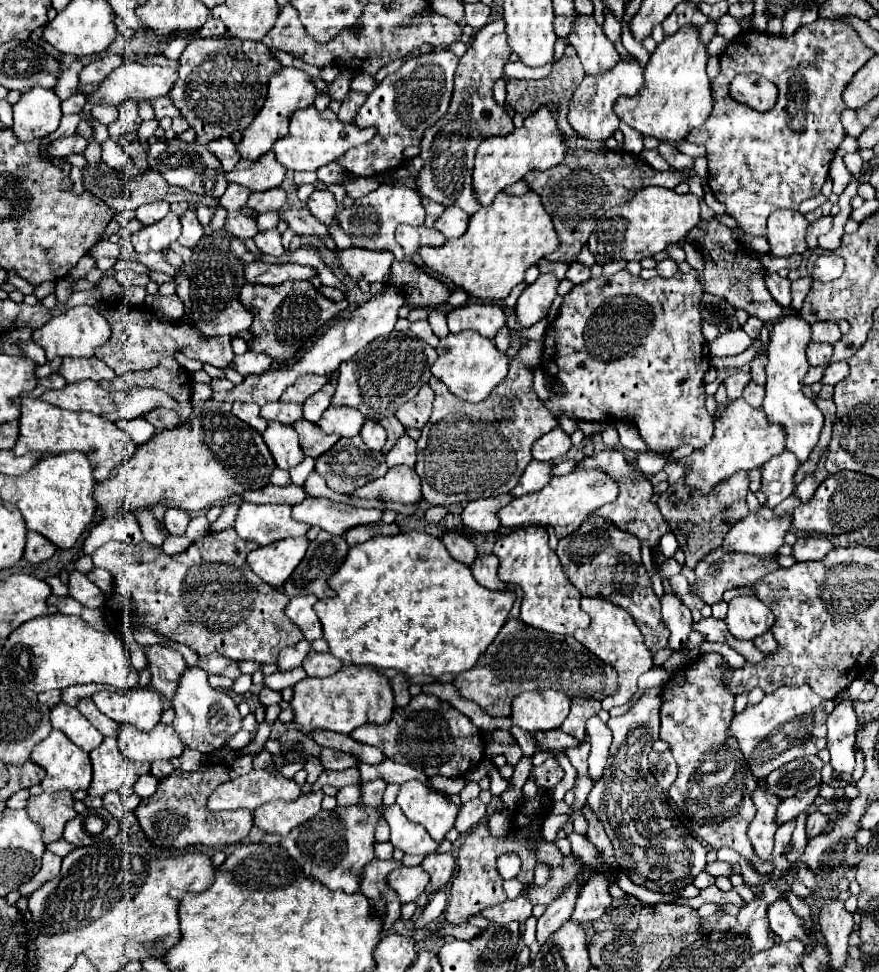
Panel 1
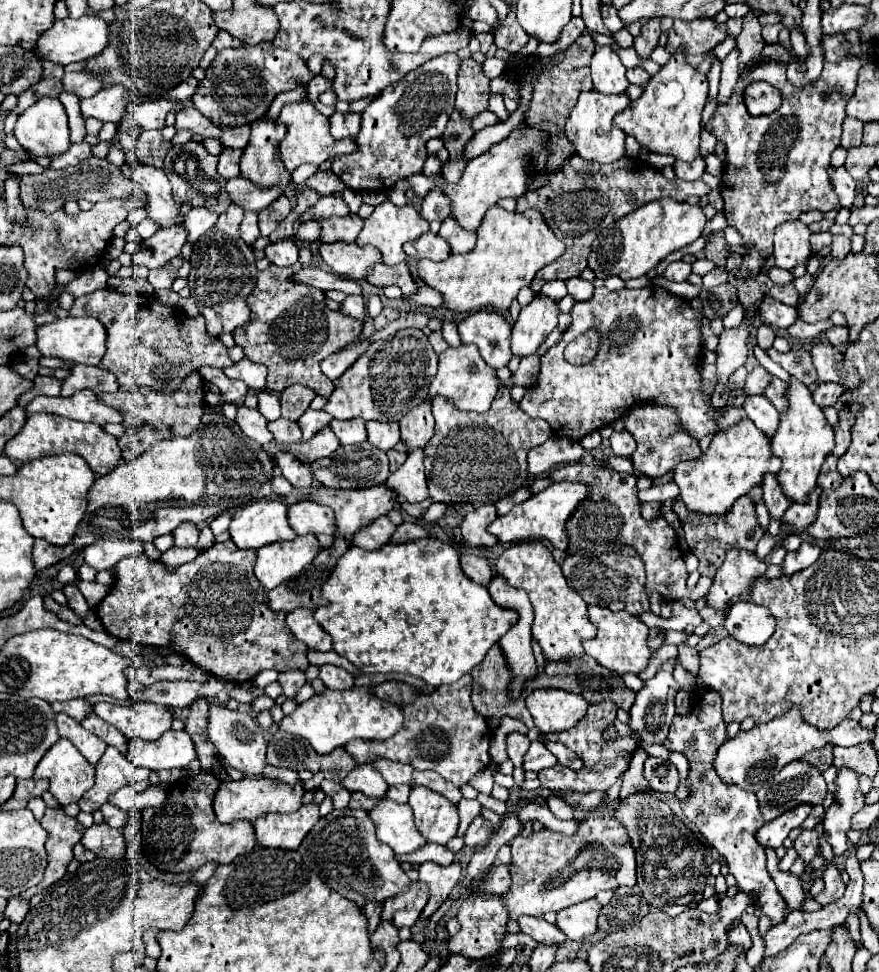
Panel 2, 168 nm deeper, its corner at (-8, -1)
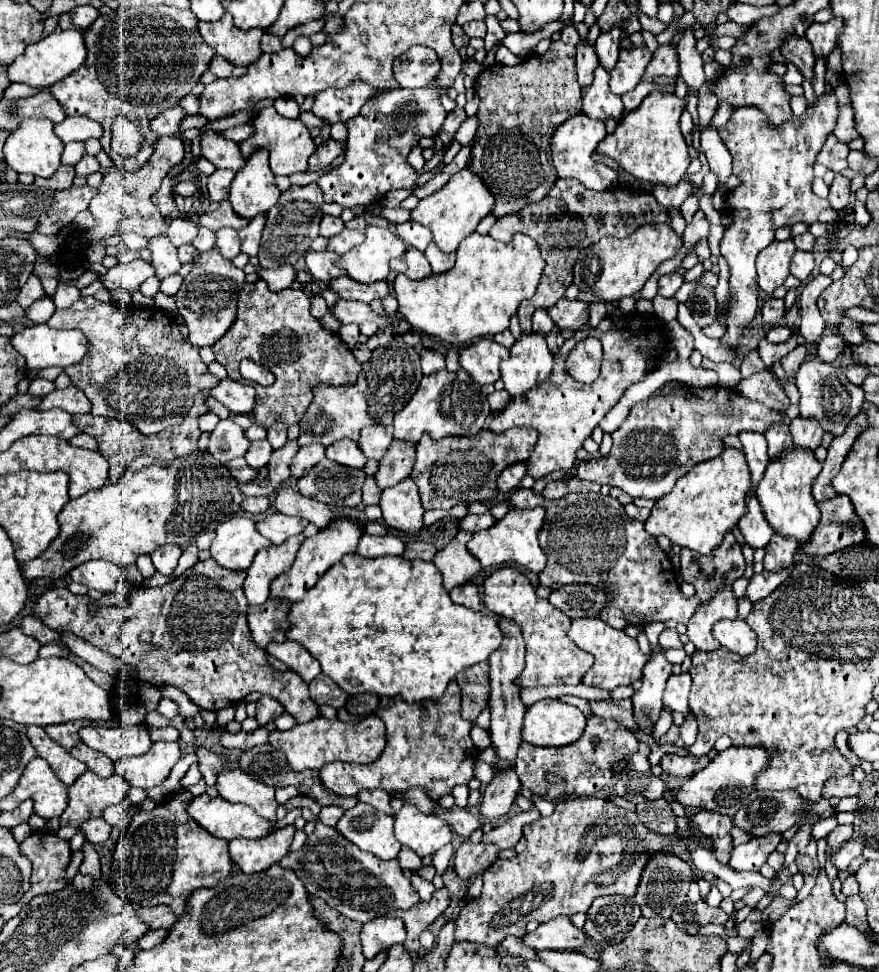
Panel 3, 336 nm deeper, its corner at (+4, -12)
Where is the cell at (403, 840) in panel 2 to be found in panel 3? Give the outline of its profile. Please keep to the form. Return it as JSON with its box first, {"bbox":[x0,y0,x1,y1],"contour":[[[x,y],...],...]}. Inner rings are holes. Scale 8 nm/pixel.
{"bbox":[335,803,401,861],"contour":[[[357,803],[353,809],[345,811],[335,829],[359,849],[385,861],[395,859],[401,849],[393,835],[393,817],[379,813],[367,803]]]}

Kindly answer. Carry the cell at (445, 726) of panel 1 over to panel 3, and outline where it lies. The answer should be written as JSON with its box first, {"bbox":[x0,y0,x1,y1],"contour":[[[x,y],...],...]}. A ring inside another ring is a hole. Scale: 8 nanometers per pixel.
{"bbox":[319,689,475,801],"contour":[[[459,689],[447,693],[445,705],[407,705],[403,709],[403,699],[383,697],[375,713],[385,713],[387,725],[387,747],[379,761],[373,765],[325,765],[319,771],[319,779],[329,793],[341,797],[353,797],[363,789],[385,789],[389,793],[405,791],[411,787],[423,787],[427,795],[437,801],[449,795],[459,783],[467,785],[473,779],[475,767],[475,745],[469,737],[473,727],[471,721],[463,719],[459,713]]]}

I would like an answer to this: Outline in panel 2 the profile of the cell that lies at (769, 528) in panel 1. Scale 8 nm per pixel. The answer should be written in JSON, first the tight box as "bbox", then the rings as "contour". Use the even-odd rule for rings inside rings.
{"bbox":[707,550,769,612],"contour":[[[727,550],[721,568],[713,578],[713,586],[707,594],[707,606],[713,606],[721,612],[727,612],[727,602],[737,594],[747,594],[753,580],[765,570],[769,564],[761,560],[755,552],[747,550]]]}

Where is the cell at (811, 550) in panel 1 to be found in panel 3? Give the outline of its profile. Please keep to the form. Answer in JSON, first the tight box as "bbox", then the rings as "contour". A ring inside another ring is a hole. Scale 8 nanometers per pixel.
{"bbox":[745,567,793,603],"contour":[[[789,567],[785,571],[779,571],[779,573],[767,573],[767,571],[763,571],[763,573],[753,575],[749,579],[749,587],[745,591],[745,599],[749,599],[751,603],[755,603],[755,601],[767,597],[767,593],[773,593],[779,587],[779,583],[783,583],[785,577],[791,571],[793,571],[793,567]]]}

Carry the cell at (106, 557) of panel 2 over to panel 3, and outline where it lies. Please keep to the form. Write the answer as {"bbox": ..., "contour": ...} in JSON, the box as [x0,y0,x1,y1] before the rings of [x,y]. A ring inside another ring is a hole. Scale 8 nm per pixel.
{"bbox":[71,561,123,593],"contour":[[[87,561],[75,567],[71,573],[75,583],[83,583],[89,589],[97,589],[101,593],[115,593],[119,583],[123,581],[123,569],[109,561]]]}

